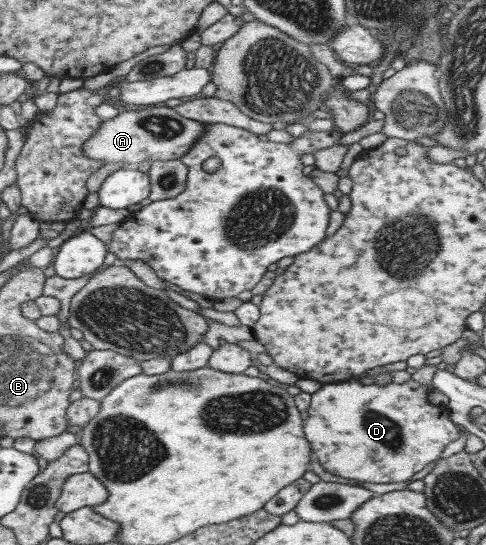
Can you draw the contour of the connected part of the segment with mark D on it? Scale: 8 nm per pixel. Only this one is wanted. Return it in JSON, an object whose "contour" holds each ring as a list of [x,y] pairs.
{"contour":[[[356,379],[321,385],[310,394],[306,419],[302,425],[313,459],[318,461],[326,473],[344,479],[368,483],[408,481],[458,437],[459,431],[450,421],[448,411],[426,400],[426,393],[431,389],[431,385],[428,387],[411,379],[399,384],[390,382],[386,386],[362,385]]]}

